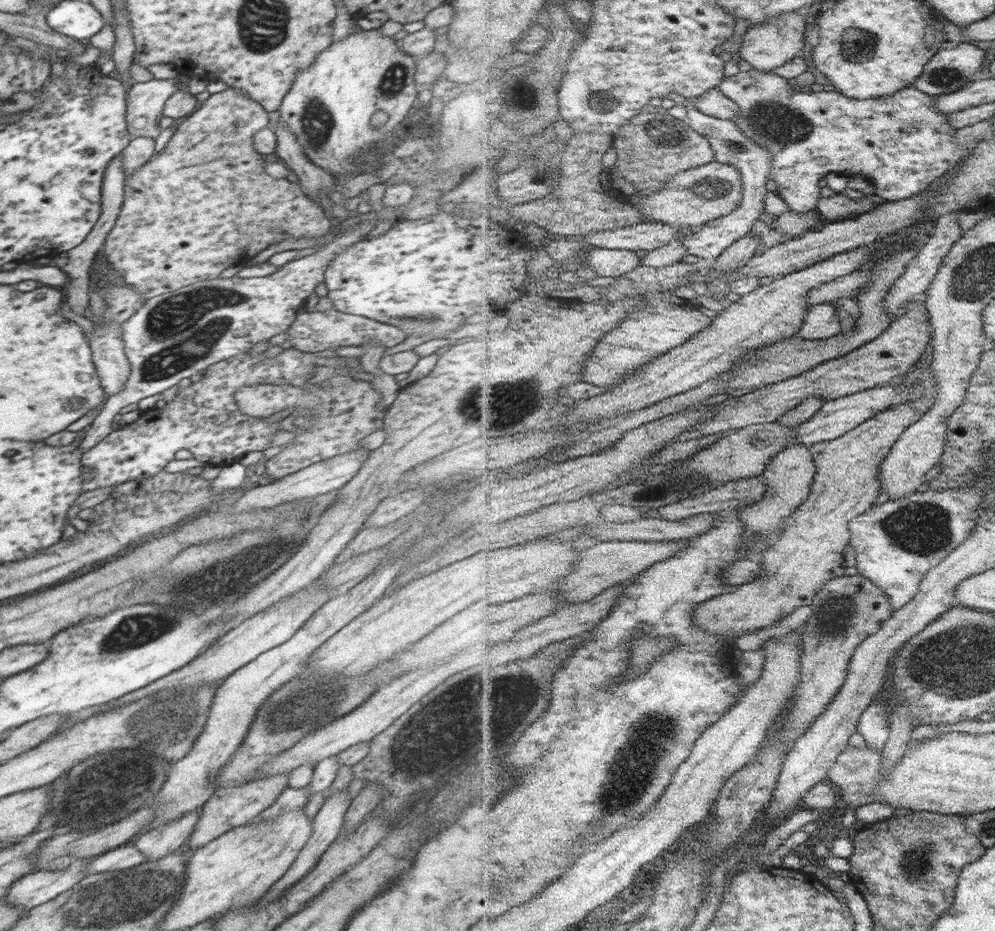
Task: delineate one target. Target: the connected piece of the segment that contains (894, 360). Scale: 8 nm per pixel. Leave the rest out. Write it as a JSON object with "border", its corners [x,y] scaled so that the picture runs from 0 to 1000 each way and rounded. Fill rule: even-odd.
{"border":[[[923,319],[914,329],[914,335],[905,344],[898,344],[895,352],[873,369],[869,369],[854,380],[838,385],[821,393],[818,397],[778,412],[766,415],[748,425],[731,430],[720,435],[723,438],[719,447],[707,451],[696,462],[684,468],[685,473],[695,473],[738,463],[759,455],[783,452],[794,439],[804,436],[809,430],[823,425],[831,431],[840,430],[872,418],[879,418],[884,412],[908,412],[912,402],[929,385],[929,376],[936,367],[933,357],[934,340],[928,319]]]}

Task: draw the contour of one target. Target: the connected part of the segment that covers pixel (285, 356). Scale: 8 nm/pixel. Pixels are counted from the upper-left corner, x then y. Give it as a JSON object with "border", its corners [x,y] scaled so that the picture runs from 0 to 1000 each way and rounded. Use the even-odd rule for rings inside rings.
{"border":[[[291,373],[273,385],[266,385],[265,379],[251,380],[249,376],[210,393],[202,400],[200,410],[168,427],[171,436],[163,440],[150,440],[149,445],[143,444],[143,449],[112,463],[94,481],[87,483],[81,490],[81,501],[92,503],[92,507],[81,509],[81,526],[116,523],[129,516],[157,510],[175,494],[175,488],[183,481],[195,487],[197,494],[211,499],[231,498],[248,485],[267,483],[271,480],[273,468],[277,463],[285,462],[285,458],[282,452],[268,453],[267,448],[243,445],[235,427],[236,421],[242,415],[284,414],[291,412],[293,407],[313,406],[320,381]]]}

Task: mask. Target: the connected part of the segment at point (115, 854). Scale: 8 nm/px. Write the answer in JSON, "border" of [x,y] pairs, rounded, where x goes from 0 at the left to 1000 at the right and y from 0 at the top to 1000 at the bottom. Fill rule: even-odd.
{"border":[[[126,905],[105,917],[94,921],[86,930],[85,939],[111,937],[112,934],[130,934],[137,930],[144,930],[146,919],[135,905]]]}

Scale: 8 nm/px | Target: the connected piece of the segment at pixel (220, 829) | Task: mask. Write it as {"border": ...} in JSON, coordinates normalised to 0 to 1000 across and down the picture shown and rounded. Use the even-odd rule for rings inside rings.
{"border":[[[278,831],[265,837],[251,838],[240,844],[225,846],[219,844],[211,855],[211,858],[204,865],[200,880],[195,886],[194,893],[190,896],[185,910],[197,913],[207,909],[222,896],[233,889],[239,889],[251,884],[265,869],[270,868],[279,859],[279,854],[289,845],[289,831]]]}

